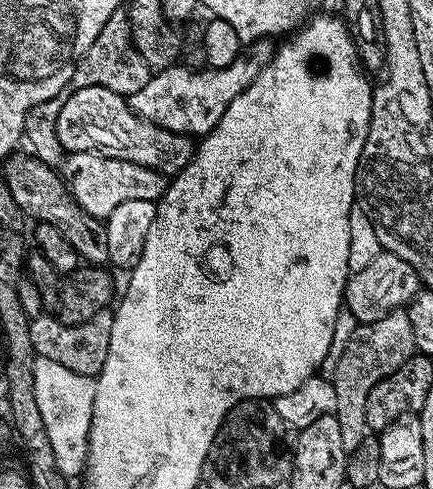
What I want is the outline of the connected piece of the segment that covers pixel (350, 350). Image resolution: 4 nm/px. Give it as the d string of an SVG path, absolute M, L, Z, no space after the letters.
M403 309L382 314L377 322L365 322L357 325L352 338L346 344L346 350L338 362L337 371L330 379L338 396L336 405L336 419L338 428L342 428L342 444L345 451L352 451L362 444L362 440L369 433L366 424L366 396L374 384L386 380L390 372L402 368L406 360L410 360L417 353L414 344L414 328L410 328L410 320Z

